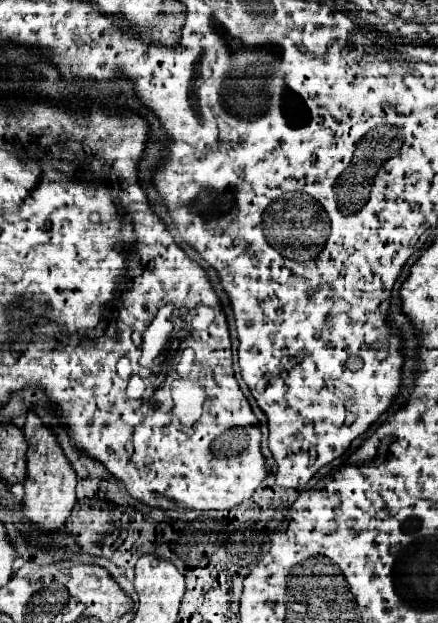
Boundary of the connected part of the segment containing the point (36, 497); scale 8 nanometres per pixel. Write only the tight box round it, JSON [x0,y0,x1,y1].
[23,411,77,533]

